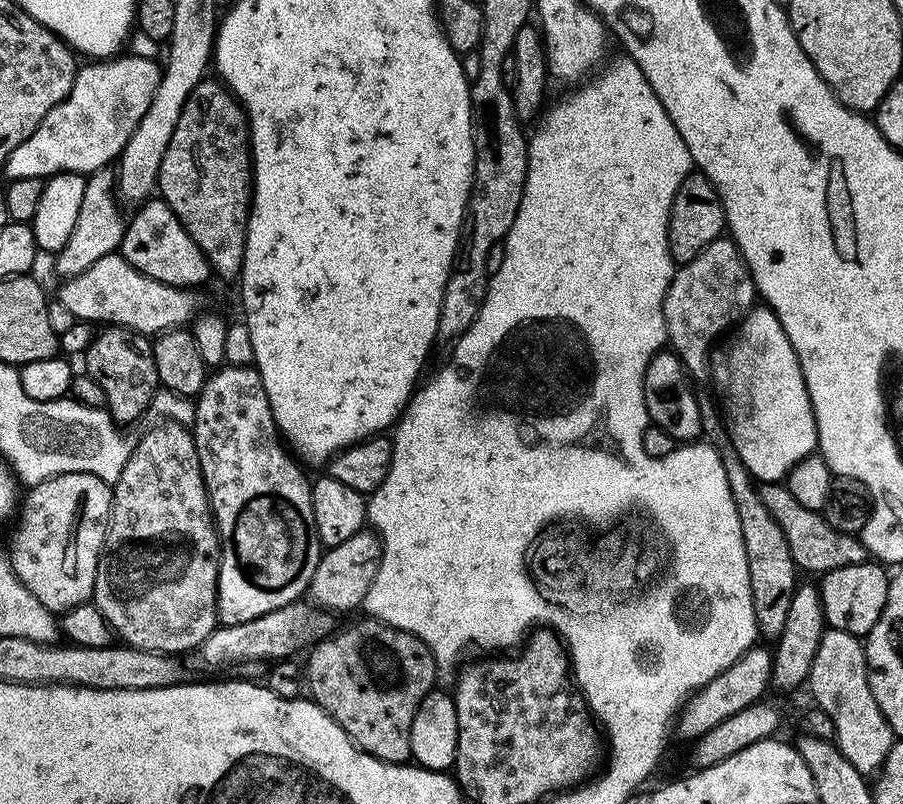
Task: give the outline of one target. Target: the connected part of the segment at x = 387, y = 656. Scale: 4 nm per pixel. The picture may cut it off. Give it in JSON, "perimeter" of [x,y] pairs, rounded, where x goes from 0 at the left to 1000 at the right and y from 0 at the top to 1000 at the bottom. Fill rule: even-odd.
{"perimeter":[[[406,770],[391,781],[383,782],[382,786],[374,787],[369,796],[355,795],[340,812],[342,816],[341,831],[339,826],[339,851],[340,854],[341,851],[346,854],[344,869],[384,908],[385,917],[395,930],[417,940],[429,950],[446,950],[456,938],[454,908],[458,888],[467,868],[484,854],[485,822],[478,815],[477,806],[463,792],[455,791],[453,786],[443,786],[440,781],[433,781],[431,776],[417,774],[415,770]]]}

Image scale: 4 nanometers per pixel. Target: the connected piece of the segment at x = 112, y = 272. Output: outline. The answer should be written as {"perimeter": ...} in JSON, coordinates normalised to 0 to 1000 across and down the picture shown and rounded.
{"perimeter":[[[125,316],[123,318],[118,318],[117,321],[109,321],[109,326],[104,326],[104,331],[100,331],[95,336],[91,336],[91,341],[86,341],[85,343],[74,345],[70,350],[71,353],[66,358],[66,363],[64,363],[64,371],[69,376],[69,381],[75,382],[78,386],[78,391],[82,391],[84,393],[85,399],[89,400],[107,400],[106,398],[115,398],[111,400],[118,400],[124,405],[132,405],[134,408],[143,408],[144,410],[148,410],[150,413],[158,413],[161,418],[168,420],[178,413],[185,413],[188,408],[203,408],[205,404],[209,402],[218,392],[219,382],[217,383],[217,367],[216,362],[206,359],[206,358],[190,358],[187,353],[181,353],[179,351],[175,351],[171,346],[166,346],[162,341],[157,341],[153,337],[148,331],[144,331],[144,326],[140,326],[140,321],[132,316]]]}

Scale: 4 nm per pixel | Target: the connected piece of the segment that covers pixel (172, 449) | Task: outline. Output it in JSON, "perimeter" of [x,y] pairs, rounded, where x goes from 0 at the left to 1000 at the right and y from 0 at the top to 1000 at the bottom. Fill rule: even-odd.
{"perimeter":[[[183,521],[173,525],[159,544],[148,552],[146,567],[138,575],[138,583],[126,602],[133,607],[133,617],[124,614],[124,627],[133,627],[133,632],[124,632],[128,642],[137,637],[137,647],[133,647],[133,657],[128,662],[116,660],[116,674],[111,682],[106,711],[115,711],[115,697],[148,697],[157,699],[162,692],[162,704],[142,704],[142,711],[153,714],[106,714],[106,728],[102,735],[102,746],[106,757],[115,765],[125,785],[143,806],[156,806],[163,811],[181,811],[183,813],[205,813],[212,806],[220,807],[233,787],[239,785],[239,746],[241,733],[239,720],[244,713],[244,697],[230,697],[226,687],[235,687],[235,677],[245,678],[239,659],[239,649],[230,626],[230,607],[226,602],[226,586],[221,582],[221,571],[217,551],[212,536],[198,521]],[[166,672],[179,672],[179,679],[190,677],[217,677],[217,687],[213,687],[213,697],[185,697],[185,687],[175,687],[166,692],[168,683]]]}

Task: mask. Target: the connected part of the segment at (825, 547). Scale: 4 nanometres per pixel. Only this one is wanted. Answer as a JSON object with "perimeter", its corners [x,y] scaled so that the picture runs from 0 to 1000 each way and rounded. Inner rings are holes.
{"perimeter":[[[867,601],[846,602],[841,608],[845,629],[856,642],[857,648],[865,655],[870,674],[875,682],[875,689],[887,713],[905,711],[911,714],[931,706],[941,700],[939,692],[940,668],[934,662],[926,662],[913,648],[911,641],[905,634],[888,629],[879,614]]]}

